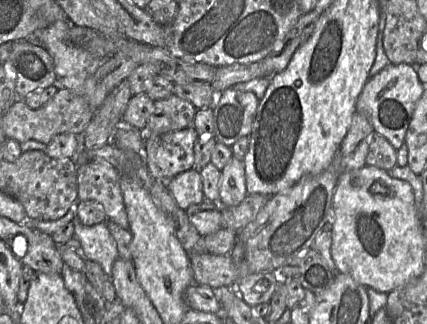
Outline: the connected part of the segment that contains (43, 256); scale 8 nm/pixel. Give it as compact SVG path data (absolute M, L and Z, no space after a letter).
M32 227L24 237L27 239L27 252L18 257L23 266L29 266L35 272L61 274L64 262L51 235Z

